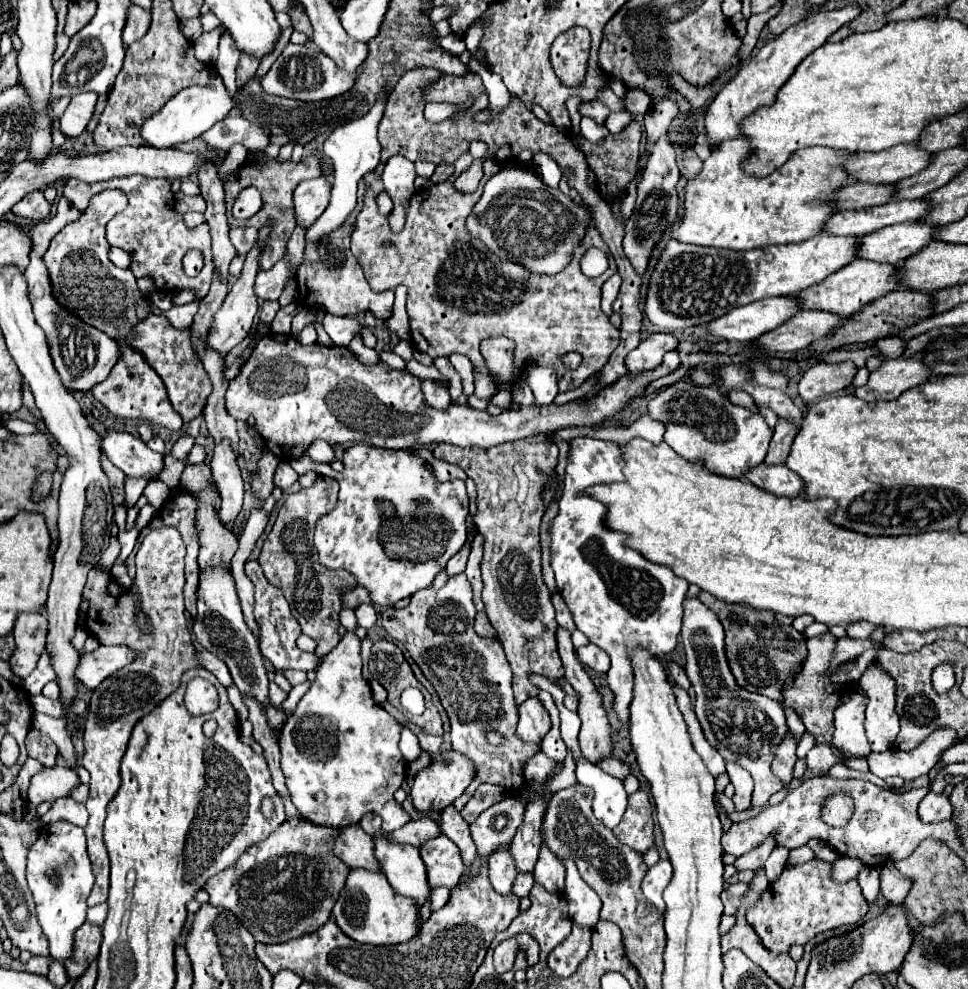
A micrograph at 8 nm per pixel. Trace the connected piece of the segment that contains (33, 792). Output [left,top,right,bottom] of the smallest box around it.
[28,765,80,805]

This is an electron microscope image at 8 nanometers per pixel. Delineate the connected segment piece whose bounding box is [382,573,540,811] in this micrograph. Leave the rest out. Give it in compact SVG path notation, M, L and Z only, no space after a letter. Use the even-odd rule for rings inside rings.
M464 573L448 579L442 589L422 589L410 597L406 609L388 609L382 613L382 625L396 641L400 641L424 677L432 683L438 699L450 719L452 747L470 757L478 773L470 787L452 805L460 811L482 783L504 787L508 795L516 795L526 787L524 763L540 753L538 743L524 743L516 737L518 709L512 695L512 669L498 639L484 639L474 633L472 587ZM484 729L498 731L504 741L490 745Z

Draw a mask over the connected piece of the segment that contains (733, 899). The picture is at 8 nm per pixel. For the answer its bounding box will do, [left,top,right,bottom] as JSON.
[722,883,748,915]

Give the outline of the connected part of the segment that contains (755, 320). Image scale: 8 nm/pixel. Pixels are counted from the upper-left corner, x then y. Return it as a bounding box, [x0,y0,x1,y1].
[706,297,798,341]

